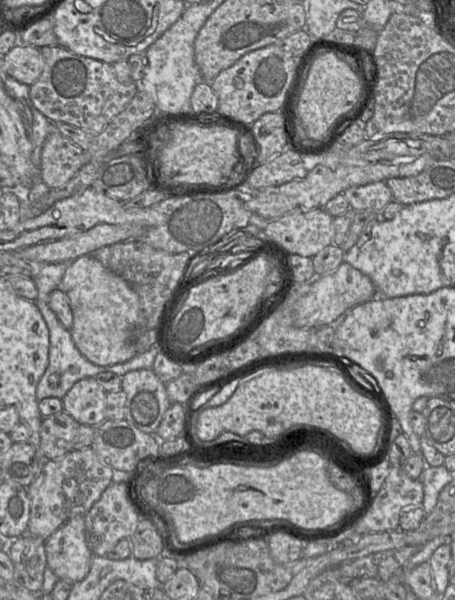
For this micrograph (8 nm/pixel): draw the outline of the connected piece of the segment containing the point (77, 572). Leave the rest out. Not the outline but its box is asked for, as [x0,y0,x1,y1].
[46,515,93,583]

